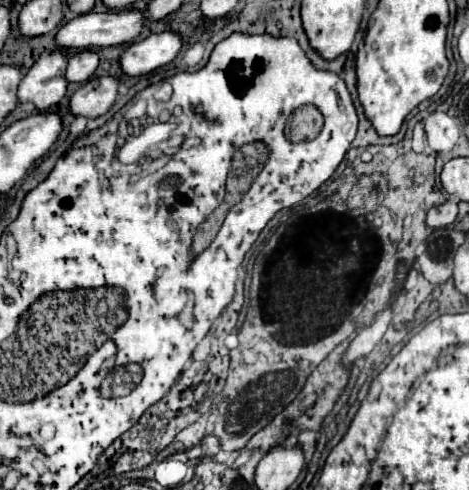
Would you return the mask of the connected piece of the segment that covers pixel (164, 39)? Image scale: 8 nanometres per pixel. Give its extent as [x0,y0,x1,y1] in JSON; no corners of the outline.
[121,31,181,77]

